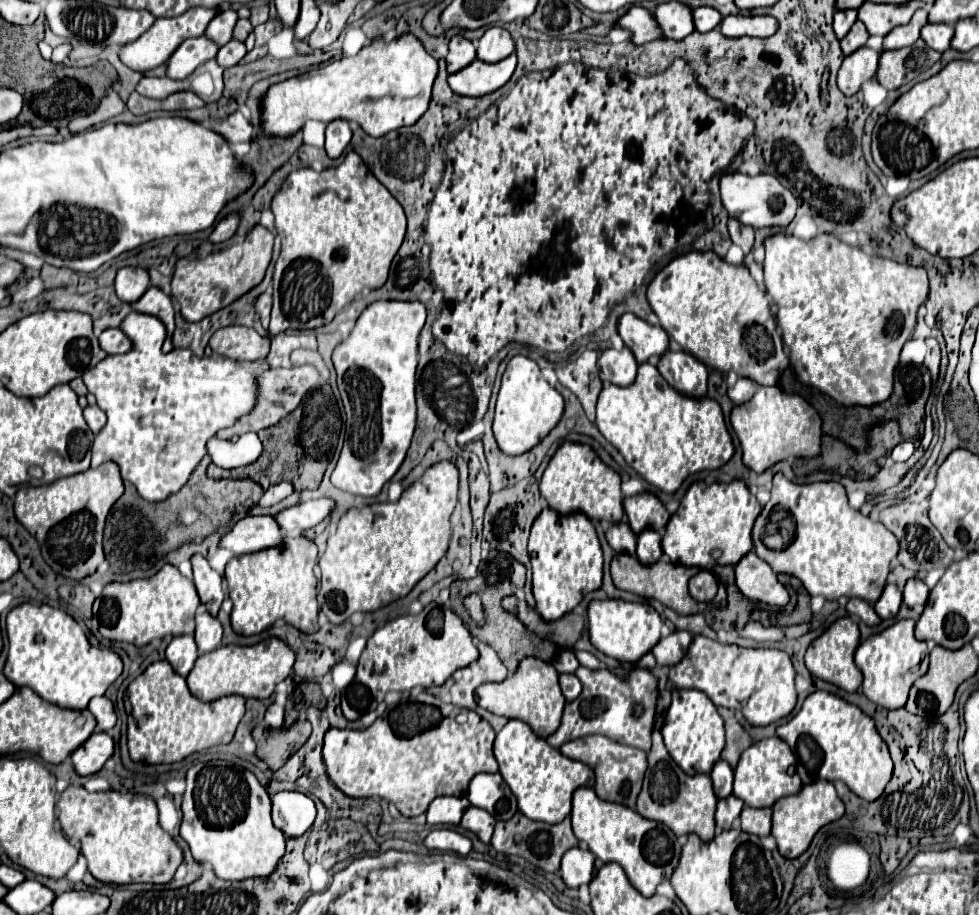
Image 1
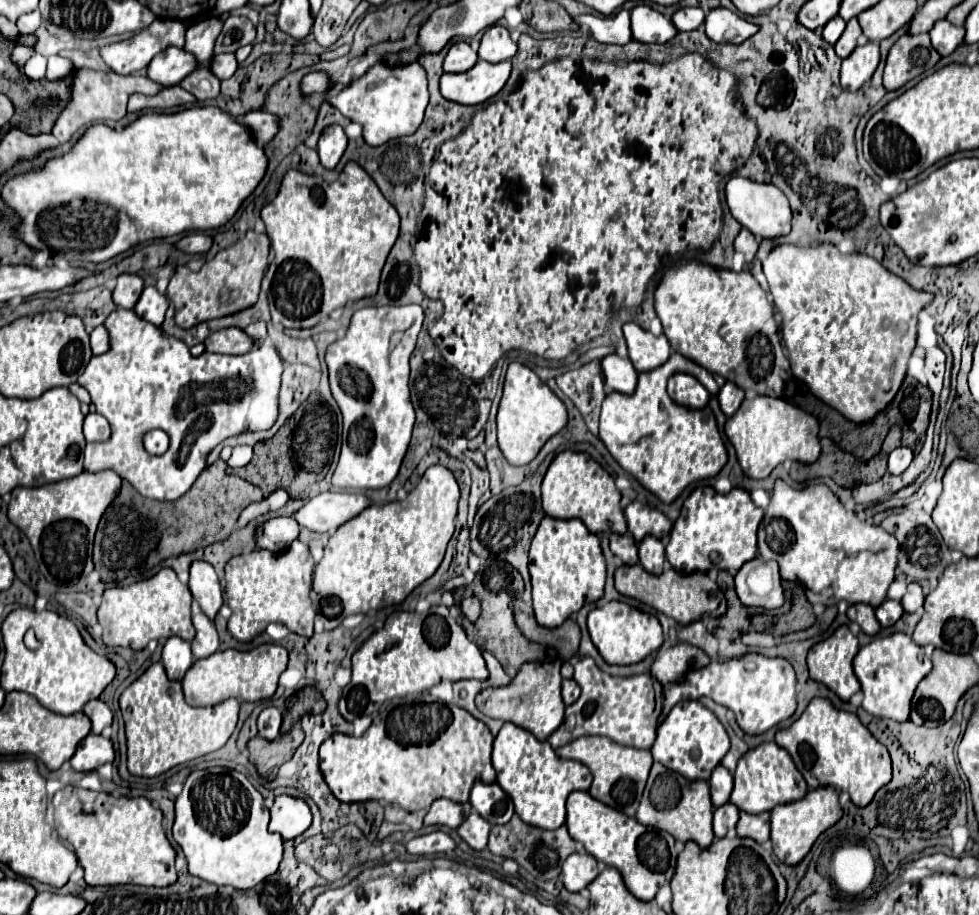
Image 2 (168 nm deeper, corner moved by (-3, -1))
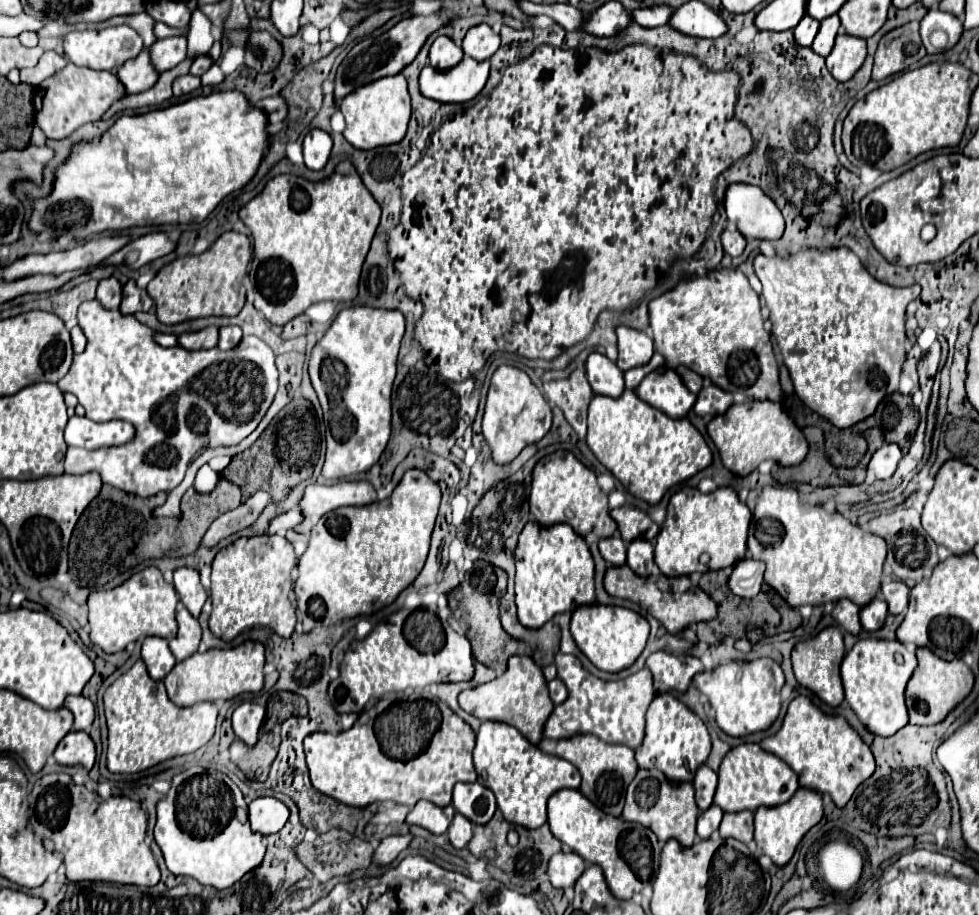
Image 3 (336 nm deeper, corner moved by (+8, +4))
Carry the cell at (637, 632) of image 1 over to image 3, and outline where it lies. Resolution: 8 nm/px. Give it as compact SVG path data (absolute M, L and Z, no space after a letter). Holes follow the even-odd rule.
M589 604L581 606L571 616L571 634L581 648L581 652L603 672L619 672L629 668L645 648L649 636L649 622L627 608L621 606L601 606Z

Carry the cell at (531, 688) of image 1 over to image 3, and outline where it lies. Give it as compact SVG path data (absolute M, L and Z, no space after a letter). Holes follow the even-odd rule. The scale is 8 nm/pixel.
M511 656L505 674L487 684L461 692L459 706L479 720L507 722L515 726L531 744L539 744L539 740L543 738L543 726L553 712L553 702L547 694L547 682L543 678L543 672L529 656Z

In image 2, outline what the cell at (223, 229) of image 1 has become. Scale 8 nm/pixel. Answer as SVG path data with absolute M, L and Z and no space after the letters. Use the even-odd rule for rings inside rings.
M198 233L198 235L188 235L188 237L184 237L184 239L178 243L178 249L186 251L186 253L206 253L206 251L212 247L212 243L214 243L212 237Z

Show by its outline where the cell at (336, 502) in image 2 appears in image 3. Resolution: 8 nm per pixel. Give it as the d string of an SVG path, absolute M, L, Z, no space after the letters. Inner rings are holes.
M343 480L331 486L311 484L299 502L305 516L323 516L341 506L367 506L377 500L377 492L367 480Z

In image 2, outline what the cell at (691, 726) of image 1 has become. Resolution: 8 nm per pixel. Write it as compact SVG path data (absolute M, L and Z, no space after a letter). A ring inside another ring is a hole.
M688 699L674 705L664 723L658 727L658 737L652 747L652 755L654 761L694 781L694 779L708 779L712 769L722 761L728 749L730 739L718 717L700 701Z

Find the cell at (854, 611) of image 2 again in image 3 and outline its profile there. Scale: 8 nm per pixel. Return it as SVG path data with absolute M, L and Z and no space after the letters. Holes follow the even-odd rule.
M839 600L833 610L833 618L839 626L843 626L849 634L857 636L861 632L859 624L859 606L853 604L851 600Z

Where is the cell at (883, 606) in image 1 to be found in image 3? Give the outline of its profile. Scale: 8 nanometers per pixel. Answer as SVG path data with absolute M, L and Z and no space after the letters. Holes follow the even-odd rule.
M877 596L867 606L861 608L859 616L861 616L863 630L867 630L867 632L881 630L883 624L885 624L885 618L887 618L887 604L885 604L885 600L881 596Z

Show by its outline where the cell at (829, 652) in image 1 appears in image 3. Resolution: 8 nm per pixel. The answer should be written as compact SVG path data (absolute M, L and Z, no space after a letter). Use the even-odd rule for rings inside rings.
M829 626L825 630L821 630L815 638L799 642L793 652L791 652L791 660L793 660L793 672L797 682L803 688L809 688L811 692L815 692L825 704L829 706L839 706L843 700L843 684L839 678L839 666L841 660L845 656L845 648L843 648L843 634L839 632L837 626Z

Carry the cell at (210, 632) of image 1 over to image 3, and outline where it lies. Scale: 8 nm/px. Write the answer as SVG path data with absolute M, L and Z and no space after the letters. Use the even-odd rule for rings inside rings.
M181 608L177 612L177 624L179 624L179 630L177 630L177 636L169 640L169 648L177 658L177 662L181 662L197 652L201 642L201 626L197 618L189 614L187 608Z

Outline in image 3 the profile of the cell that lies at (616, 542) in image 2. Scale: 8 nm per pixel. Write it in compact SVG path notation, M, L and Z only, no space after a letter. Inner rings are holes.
M615 534L611 538L599 540L599 552L603 560L611 566L623 566L625 564L625 542Z

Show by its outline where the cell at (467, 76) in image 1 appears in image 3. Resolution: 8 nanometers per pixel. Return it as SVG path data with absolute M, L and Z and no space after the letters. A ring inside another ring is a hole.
M465 56L451 70L435 70L425 66L419 74L419 90L423 96L445 102L461 104L473 100L489 78L489 62L477 62Z

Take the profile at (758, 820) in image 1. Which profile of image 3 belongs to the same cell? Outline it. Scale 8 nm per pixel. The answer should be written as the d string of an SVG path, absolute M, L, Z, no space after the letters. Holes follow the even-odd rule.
M745 810L737 814L725 814L719 834L721 838L735 838L749 844L753 840L753 812Z

